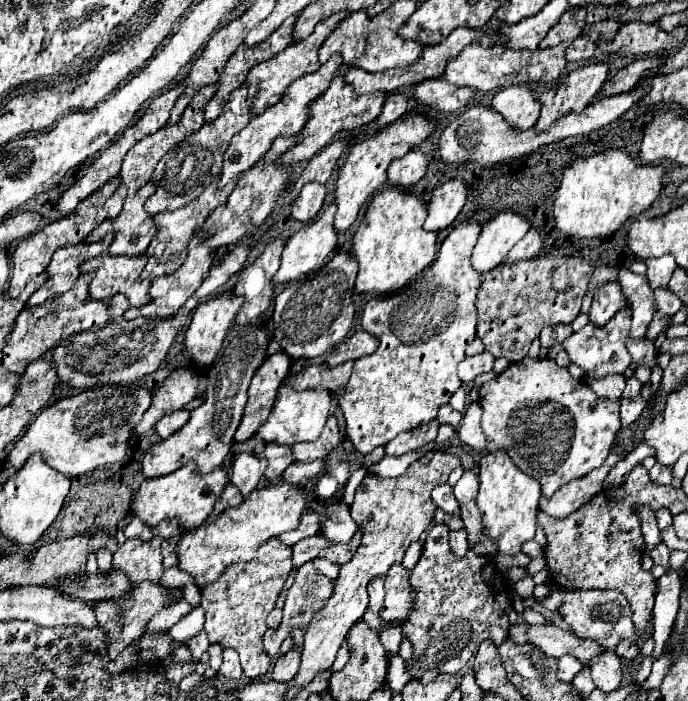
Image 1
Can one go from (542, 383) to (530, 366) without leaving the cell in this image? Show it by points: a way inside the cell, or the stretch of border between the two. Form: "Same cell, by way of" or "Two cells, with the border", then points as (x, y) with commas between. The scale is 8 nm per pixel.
Same cell, by way of (537, 375)

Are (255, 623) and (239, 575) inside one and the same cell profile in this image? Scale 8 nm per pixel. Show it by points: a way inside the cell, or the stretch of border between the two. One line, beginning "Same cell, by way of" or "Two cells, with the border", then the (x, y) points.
Same cell, by way of (247, 601)

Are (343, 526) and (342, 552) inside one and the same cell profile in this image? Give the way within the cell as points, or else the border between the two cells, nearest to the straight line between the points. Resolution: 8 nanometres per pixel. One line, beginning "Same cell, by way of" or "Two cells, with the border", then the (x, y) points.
Two cells, with the border (330, 543), (349, 542), (349, 540), (351, 540), (351, 538), (356, 534), (356, 531), (358, 530), (359, 526)

